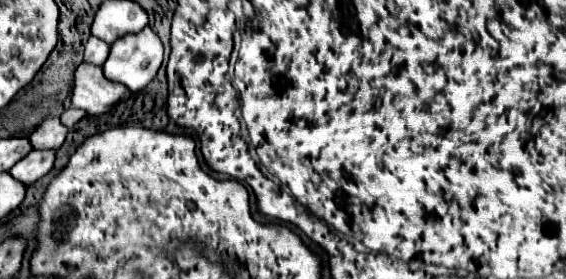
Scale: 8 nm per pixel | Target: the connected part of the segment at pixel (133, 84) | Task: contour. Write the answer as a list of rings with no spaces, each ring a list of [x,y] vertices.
[[[145,27],[139,33],[123,35],[121,39],[117,39],[111,45],[109,57],[103,63],[103,73],[105,73],[105,77],[109,81],[123,83],[131,93],[137,93],[137,91],[141,91],[143,87],[147,87],[155,79],[155,75],[157,75],[157,71],[161,67],[161,61],[163,61],[161,39],[149,27]]]

